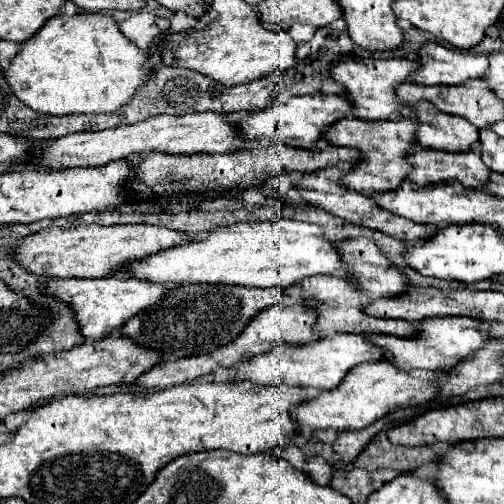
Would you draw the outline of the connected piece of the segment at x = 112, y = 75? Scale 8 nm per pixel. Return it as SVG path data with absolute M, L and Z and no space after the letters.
M78 13L74 17L58 15L46 21L36 37L22 43L20 53L10 61L10 67L4 73L14 95L30 109L50 115L72 115L114 113L122 105L130 103L134 93L146 83L146 77L150 77L154 69L156 65L150 63L150 53L128 41L110 15Z

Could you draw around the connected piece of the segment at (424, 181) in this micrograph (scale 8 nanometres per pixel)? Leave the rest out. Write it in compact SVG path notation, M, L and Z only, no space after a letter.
M472 145L468 153L450 153L436 149L420 149L410 153L414 171L410 181L416 185L430 185L440 181L460 181L466 187L482 189L490 181L490 169L482 163L480 145Z

